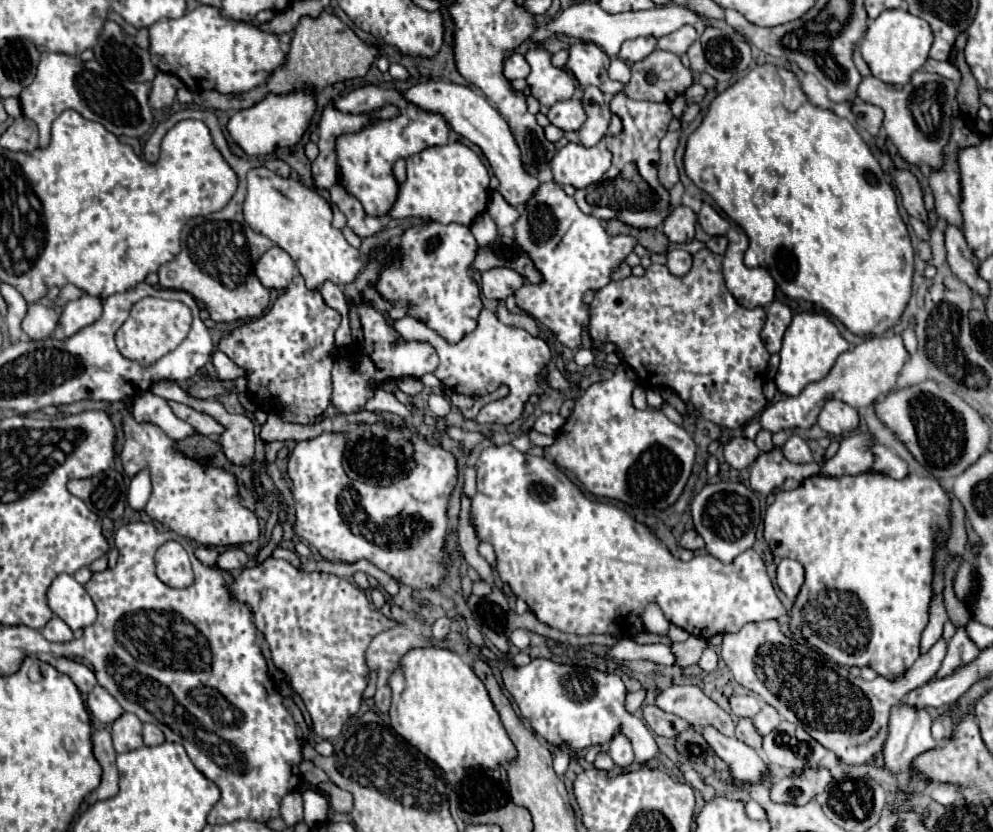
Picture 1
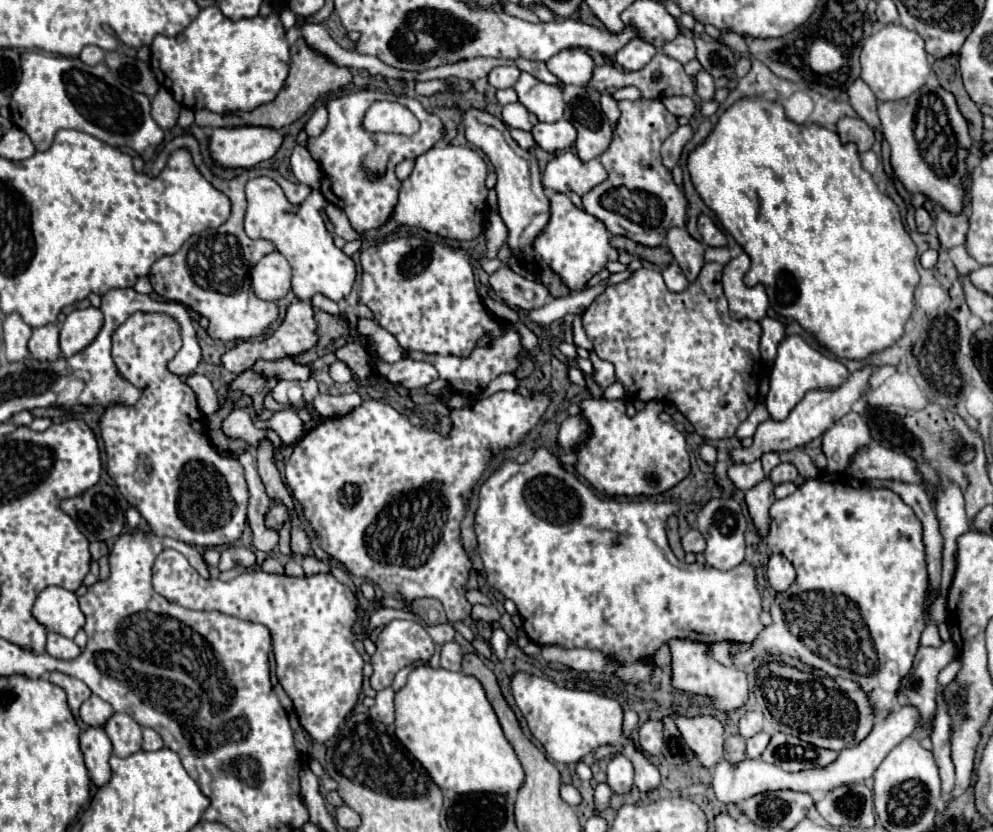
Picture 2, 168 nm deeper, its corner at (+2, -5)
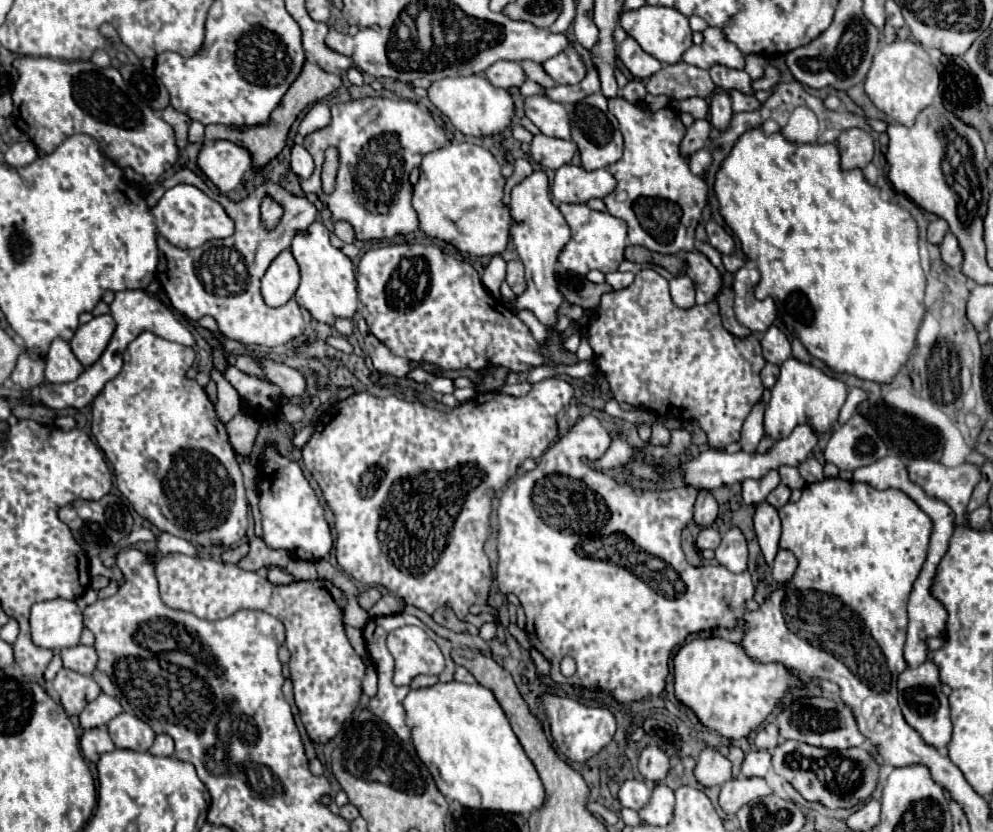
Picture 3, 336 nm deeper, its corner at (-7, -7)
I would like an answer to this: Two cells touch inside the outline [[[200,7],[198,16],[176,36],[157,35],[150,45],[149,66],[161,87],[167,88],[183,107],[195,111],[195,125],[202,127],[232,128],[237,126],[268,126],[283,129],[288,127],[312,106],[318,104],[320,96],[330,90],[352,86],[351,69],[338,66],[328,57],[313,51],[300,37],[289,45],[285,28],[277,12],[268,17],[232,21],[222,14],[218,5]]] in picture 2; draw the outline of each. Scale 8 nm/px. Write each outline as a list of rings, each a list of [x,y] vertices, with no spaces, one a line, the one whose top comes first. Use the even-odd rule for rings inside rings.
[[[218,5],[200,7],[198,16],[176,36],[157,35],[150,45],[149,66],[161,87],[167,88],[174,99],[183,107],[207,108],[208,111],[223,114],[235,111],[251,111],[276,98],[288,79],[291,54],[285,28],[277,12],[268,17],[232,21],[222,14]]]
[[[300,37],[289,45],[291,54],[291,62],[288,79],[286,83],[276,95],[274,100],[262,104],[251,111],[235,111],[223,114],[208,111],[207,108],[195,109],[195,125],[202,127],[223,127],[232,128],[237,126],[252,125],[252,126],[268,126],[271,128],[283,129],[288,127],[312,106],[318,104],[317,101],[320,96],[324,96],[330,90],[342,88],[342,86],[352,86],[352,72],[351,69],[338,66],[329,60],[328,57],[320,55],[319,52],[313,51],[309,44],[305,43],[303,37]]]

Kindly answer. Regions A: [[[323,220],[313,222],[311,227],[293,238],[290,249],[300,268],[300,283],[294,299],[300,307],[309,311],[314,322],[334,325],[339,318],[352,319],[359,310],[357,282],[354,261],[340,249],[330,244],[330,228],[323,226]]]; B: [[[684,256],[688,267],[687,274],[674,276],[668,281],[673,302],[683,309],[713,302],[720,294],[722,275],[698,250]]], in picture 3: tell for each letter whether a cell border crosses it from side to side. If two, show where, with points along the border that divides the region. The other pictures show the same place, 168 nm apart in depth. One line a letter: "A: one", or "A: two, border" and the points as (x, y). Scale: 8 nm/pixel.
A: one
B: two, border (687, 273), (693, 282), (696, 304)

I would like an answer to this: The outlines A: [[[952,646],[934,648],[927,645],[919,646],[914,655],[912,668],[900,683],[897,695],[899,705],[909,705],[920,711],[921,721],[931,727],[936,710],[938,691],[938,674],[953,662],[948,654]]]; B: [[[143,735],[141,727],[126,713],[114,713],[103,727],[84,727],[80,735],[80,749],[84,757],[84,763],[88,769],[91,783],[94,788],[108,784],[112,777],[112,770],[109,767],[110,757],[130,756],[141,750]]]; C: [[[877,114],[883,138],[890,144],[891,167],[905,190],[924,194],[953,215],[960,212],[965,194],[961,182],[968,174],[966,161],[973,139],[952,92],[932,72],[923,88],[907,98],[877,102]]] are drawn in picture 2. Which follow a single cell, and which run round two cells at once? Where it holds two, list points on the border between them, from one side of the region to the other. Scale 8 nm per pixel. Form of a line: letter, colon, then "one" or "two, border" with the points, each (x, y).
A: one
B: two, border (103, 727), (111, 743), (113, 754)
C: one

